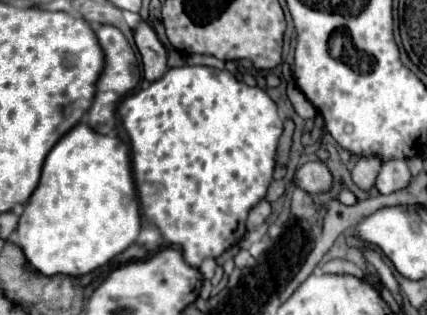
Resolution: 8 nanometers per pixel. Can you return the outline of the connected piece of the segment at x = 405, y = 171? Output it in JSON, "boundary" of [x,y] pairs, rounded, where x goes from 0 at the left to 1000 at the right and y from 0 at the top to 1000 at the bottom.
{"boundary":[[[916,508],[892,527],[878,590],[892,616],[920,616],[930,603],[953,597],[963,584],[963,565],[963,540],[944,508]]]}

